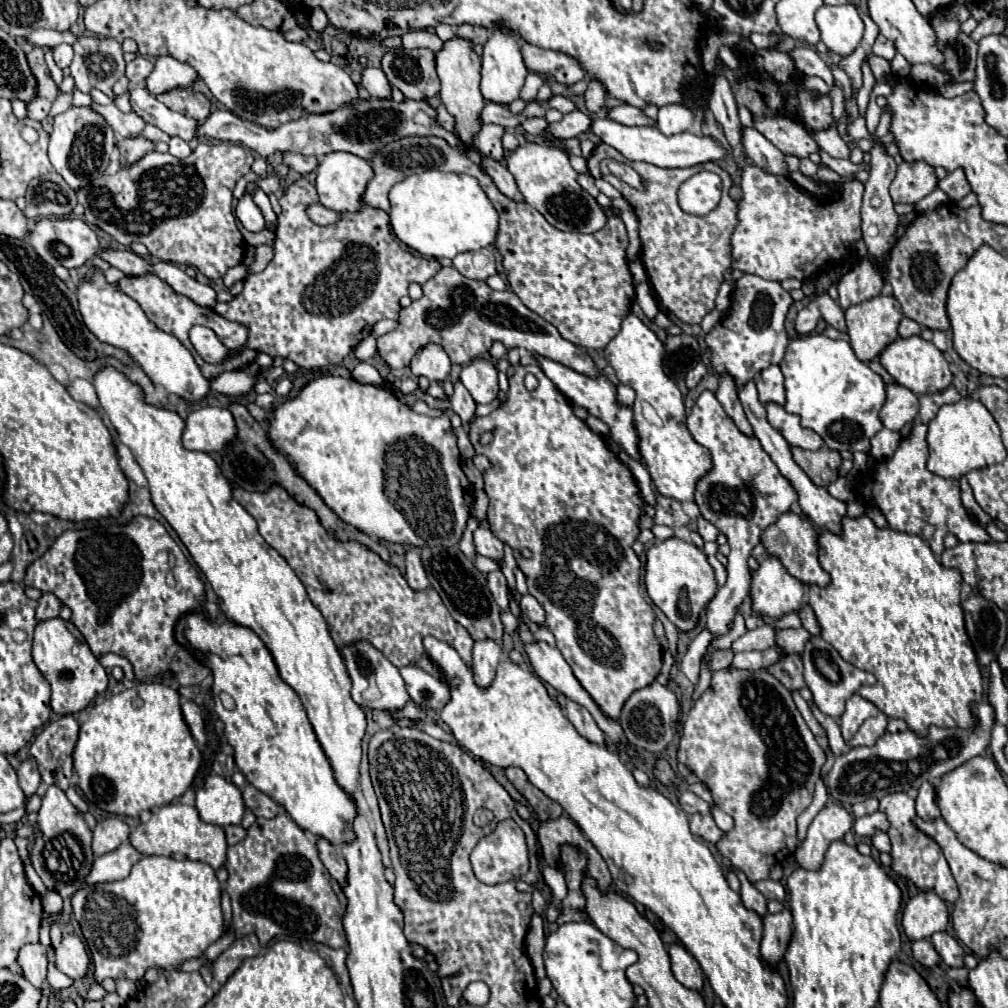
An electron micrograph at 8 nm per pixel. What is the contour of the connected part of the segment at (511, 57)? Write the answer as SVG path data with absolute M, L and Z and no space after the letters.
M494 27L492 37L484 45L484 53L482 53L482 97L490 103L510 105L512 101L518 99L520 89L526 79L526 73L528 73L528 69L522 61L516 35L512 31L504 31L500 27Z

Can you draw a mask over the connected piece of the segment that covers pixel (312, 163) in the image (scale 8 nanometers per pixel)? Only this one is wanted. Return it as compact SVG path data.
M284 153L284 165L288 165L290 169L306 175L310 171L314 171L318 167L318 159L316 157L306 157L300 153Z

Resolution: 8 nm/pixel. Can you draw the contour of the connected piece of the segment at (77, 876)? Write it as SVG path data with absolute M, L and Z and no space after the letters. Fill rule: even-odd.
M50 785L42 797L42 807L38 811L38 827L40 835L32 843L30 851L32 865L50 891L60 893L62 899L70 899L78 889L84 887L84 877L92 869L92 829L86 825L78 809L68 801L66 793L56 785Z

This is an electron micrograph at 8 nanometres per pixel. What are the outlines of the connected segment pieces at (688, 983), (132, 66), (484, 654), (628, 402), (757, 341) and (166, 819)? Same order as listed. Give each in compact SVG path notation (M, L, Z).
M670 945L668 947L668 953L670 953L670 959L672 959L672 971L674 971L674 977L688 989L694 989L694 991L702 991L704 987L704 973L698 965L698 961L680 945Z
M138 55L134 61L126 64L125 75L129 79L131 85L143 84L148 73L152 73L154 63L142 55Z
M476 641L474 643L474 663L472 675L476 677L476 685L486 689L492 685L492 677L496 675L496 665L502 661L502 649L494 641Z
M618 383L618 385L616 385L616 399L618 399L620 405L632 407L634 397L636 397L636 393L634 393L632 387L628 387L628 385L624 385L624 383Z
M750 273L742 275L736 281L728 313L704 337L710 351L710 371L714 375L730 375L736 381L736 389L740 391L748 381L758 377L762 369L778 365L784 357L784 349L788 347L784 321L790 305L792 297L780 287L780 283L766 281Z
M170 803L156 811L150 821L140 823L138 829L132 831L130 843L142 855L166 855L174 859L196 859L208 863L212 869L220 869L226 863L226 833L220 825L204 823L198 815L196 807L184 803Z

